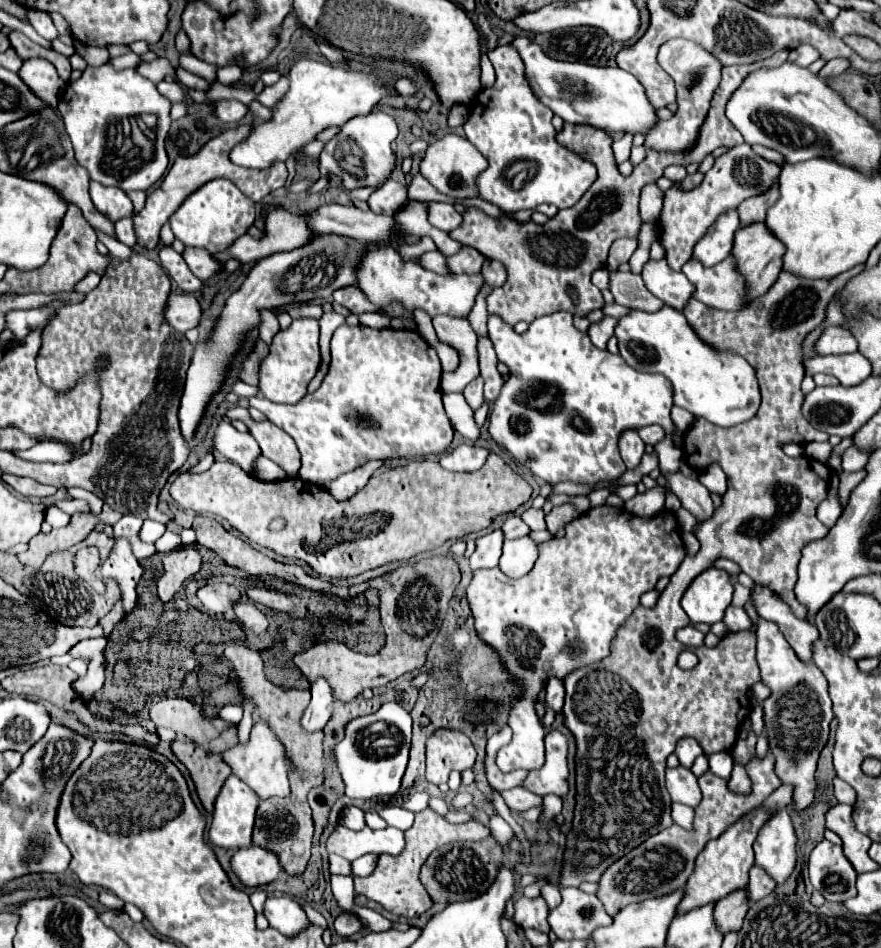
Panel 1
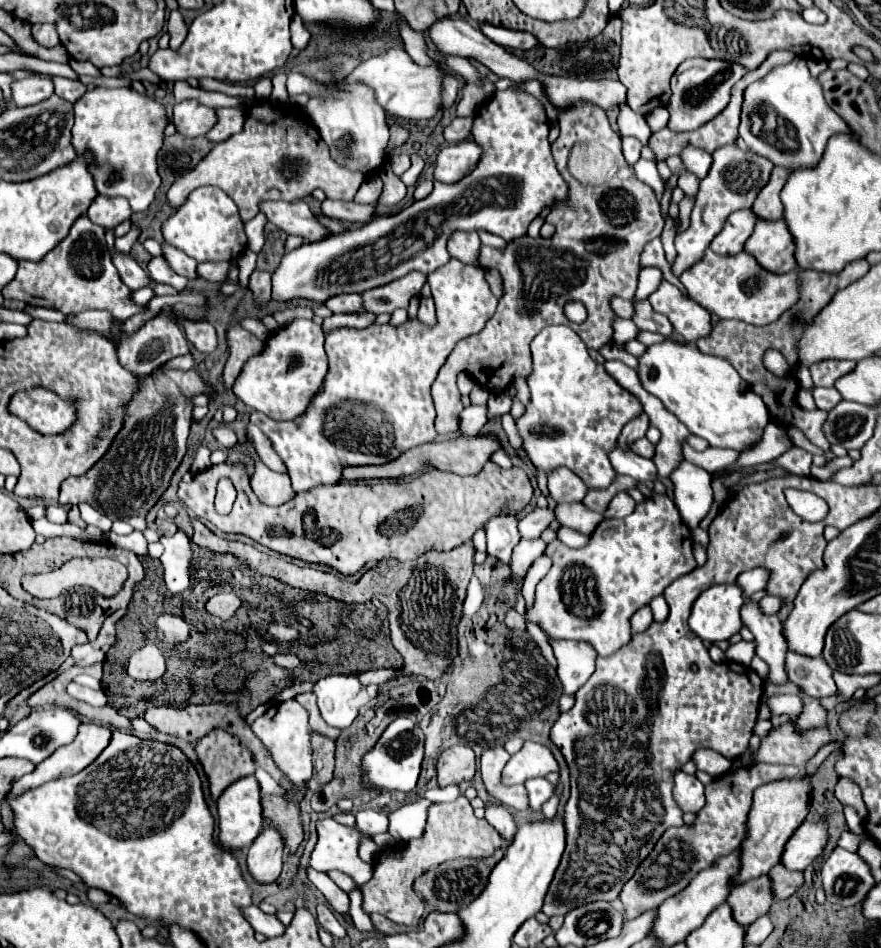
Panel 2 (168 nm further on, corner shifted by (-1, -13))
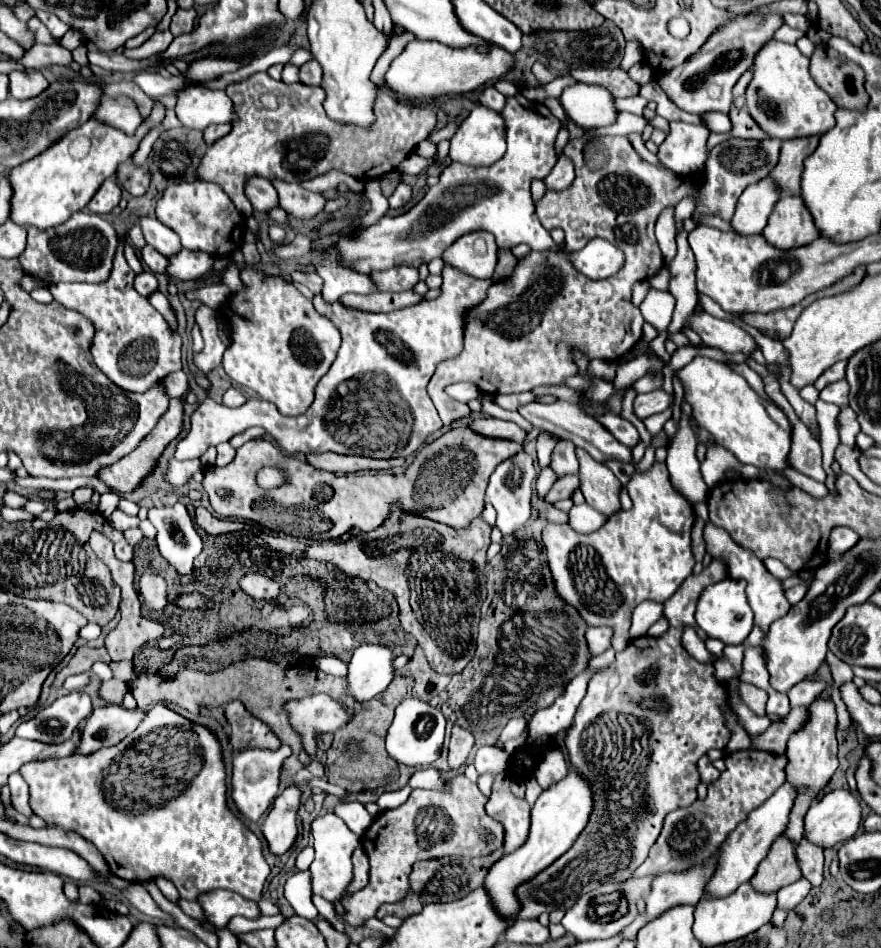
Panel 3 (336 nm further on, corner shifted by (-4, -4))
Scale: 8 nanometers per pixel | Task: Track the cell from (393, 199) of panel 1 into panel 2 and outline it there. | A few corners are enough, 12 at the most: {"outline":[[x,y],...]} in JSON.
{"outline":[[325,200],[327,218],[365,224],[373,218],[373,204]]}

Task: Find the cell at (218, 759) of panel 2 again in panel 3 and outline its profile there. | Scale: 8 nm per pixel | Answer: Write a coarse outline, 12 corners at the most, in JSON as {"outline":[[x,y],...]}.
{"outline":[[240,701],[224,707],[228,741],[244,749],[276,751],[278,737]]}

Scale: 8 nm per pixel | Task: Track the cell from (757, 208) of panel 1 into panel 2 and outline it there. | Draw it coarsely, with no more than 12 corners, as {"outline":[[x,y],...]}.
{"outline":[[773,168],[753,204],[761,220],[783,218],[783,190],[791,170]]}

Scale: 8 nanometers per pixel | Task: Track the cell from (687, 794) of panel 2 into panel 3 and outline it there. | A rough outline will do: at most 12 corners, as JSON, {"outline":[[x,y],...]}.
{"outline":[[698,761],[700,781],[704,785],[714,783],[720,771],[708,761]]}

